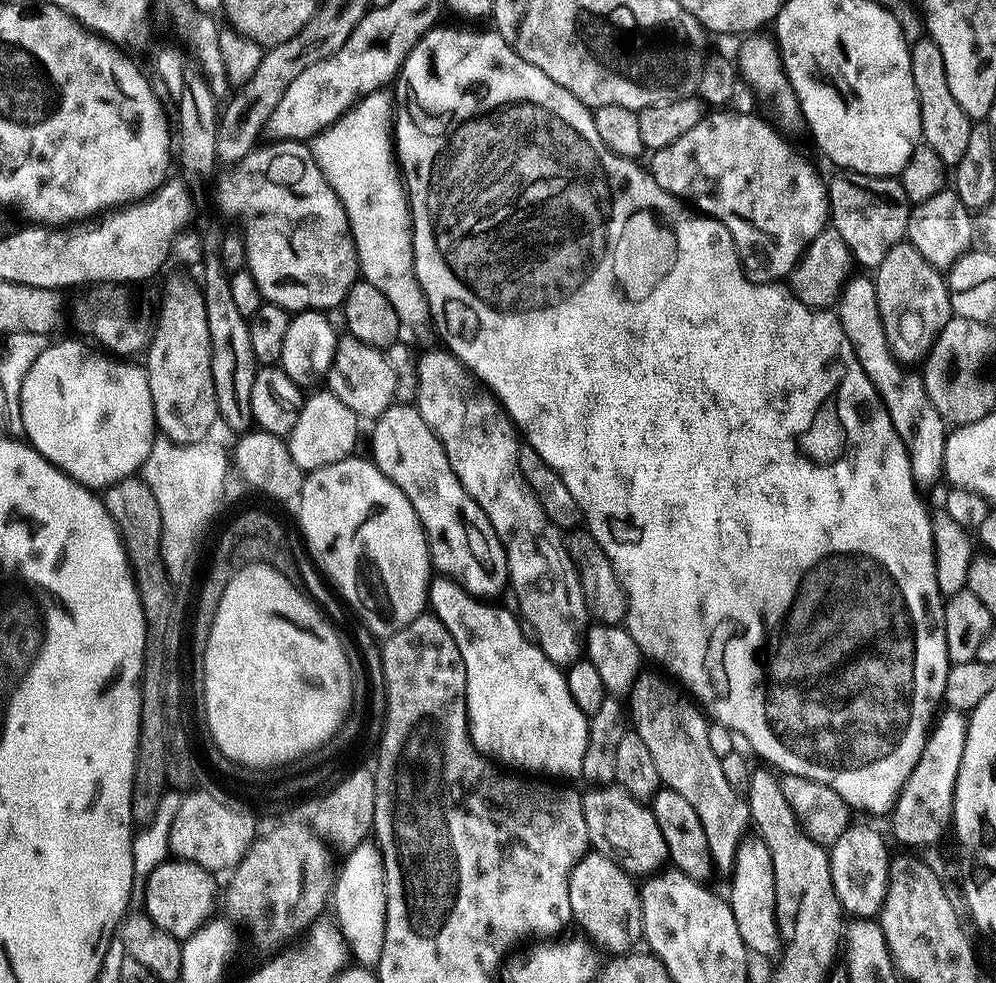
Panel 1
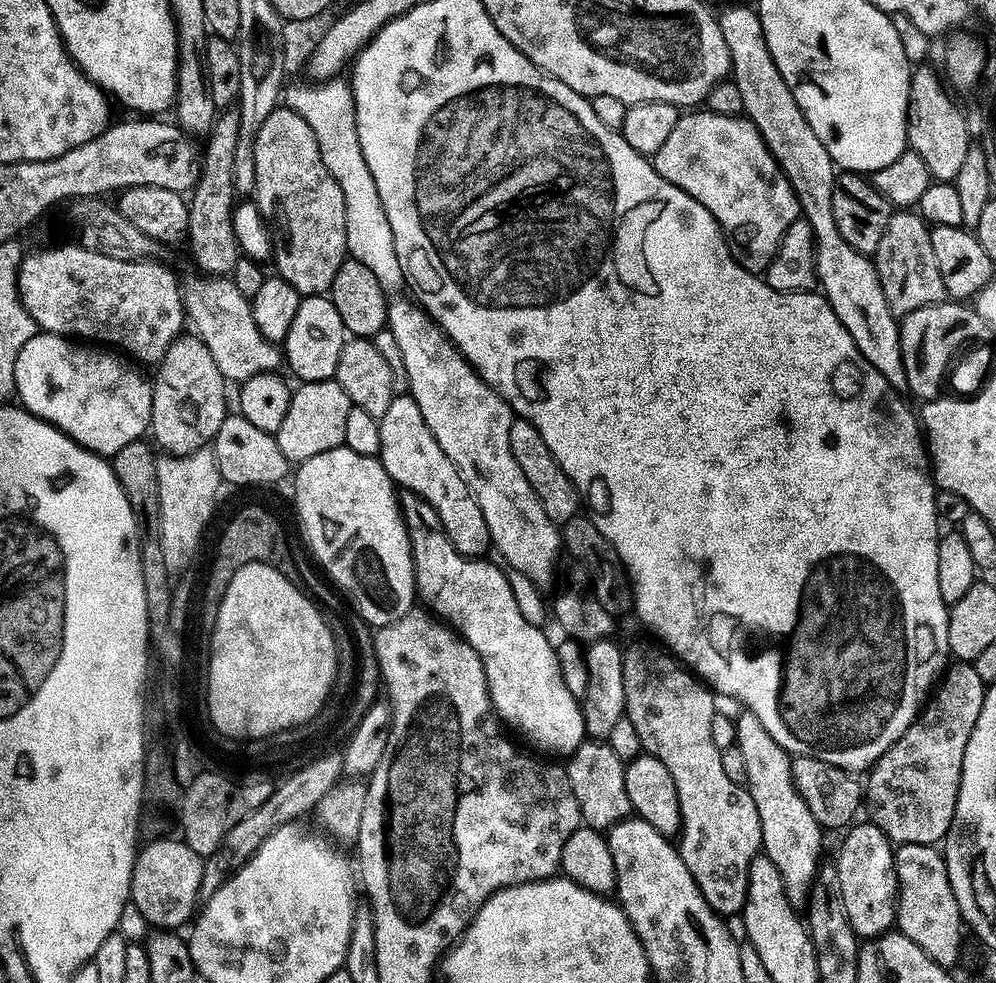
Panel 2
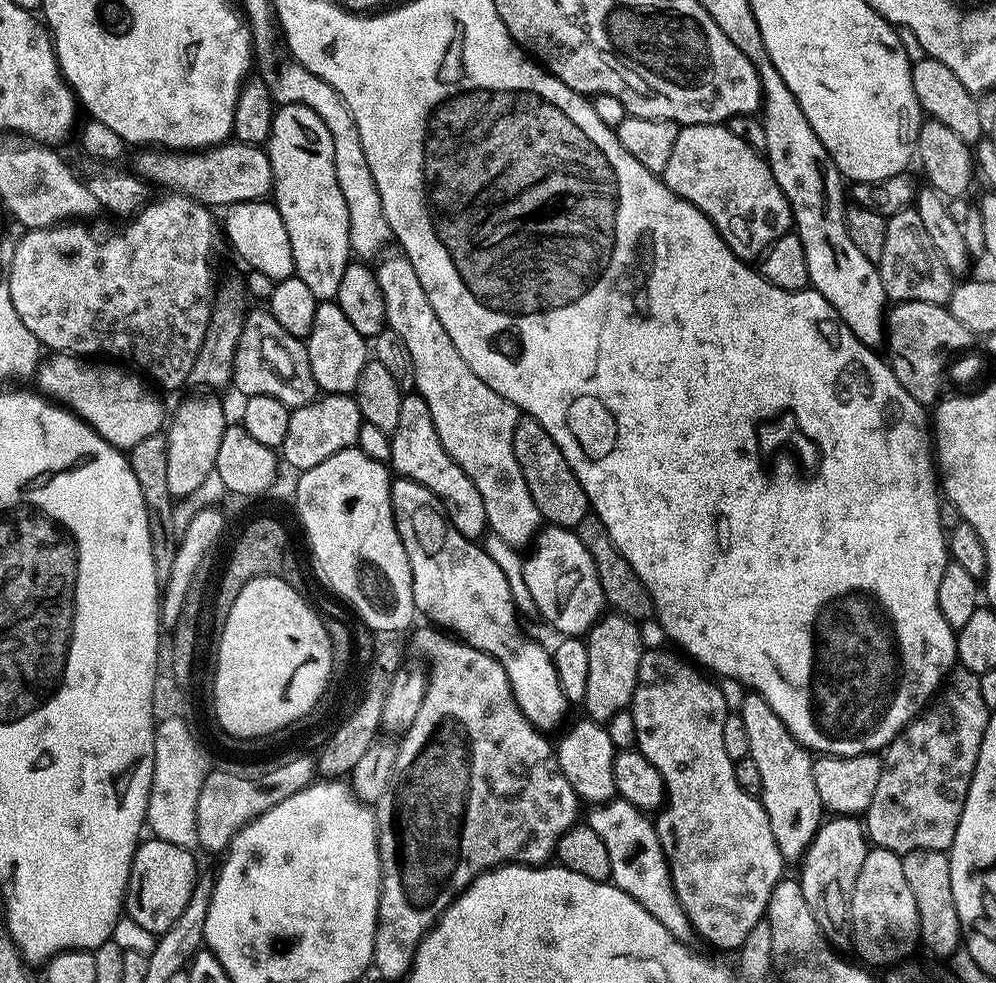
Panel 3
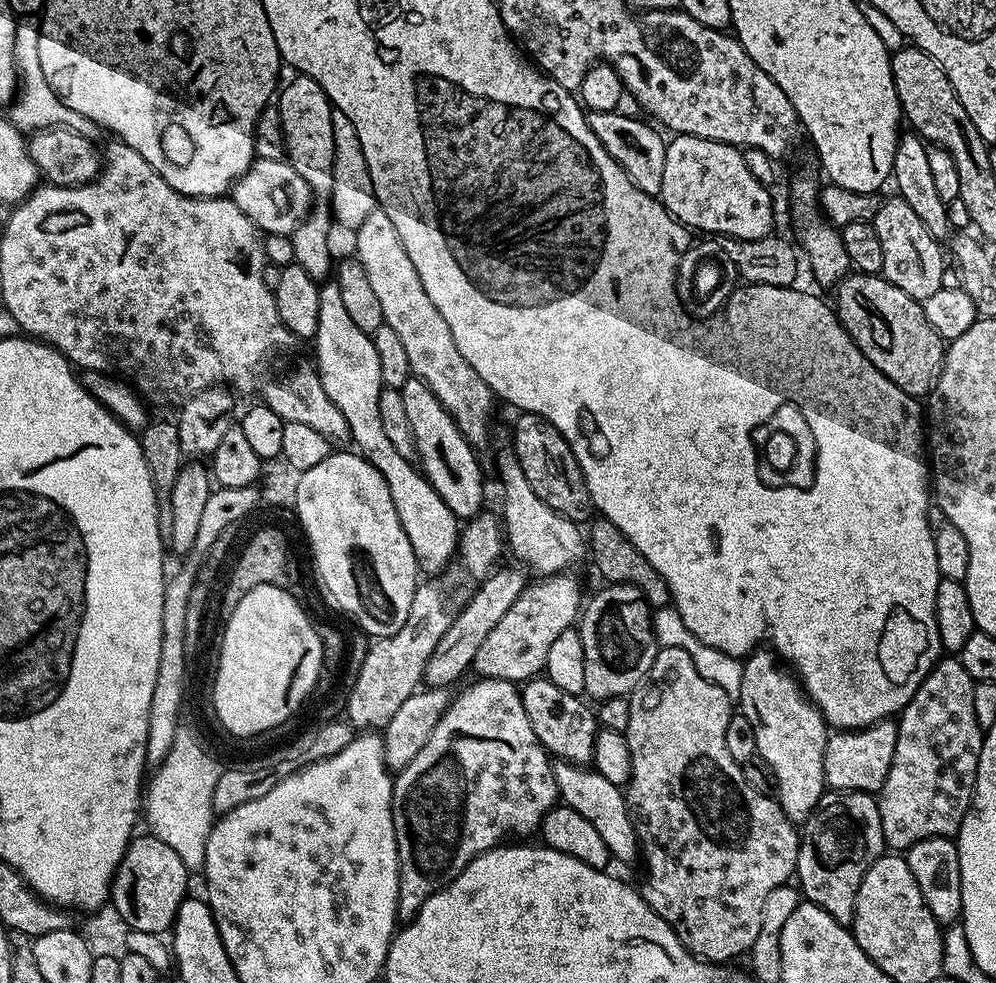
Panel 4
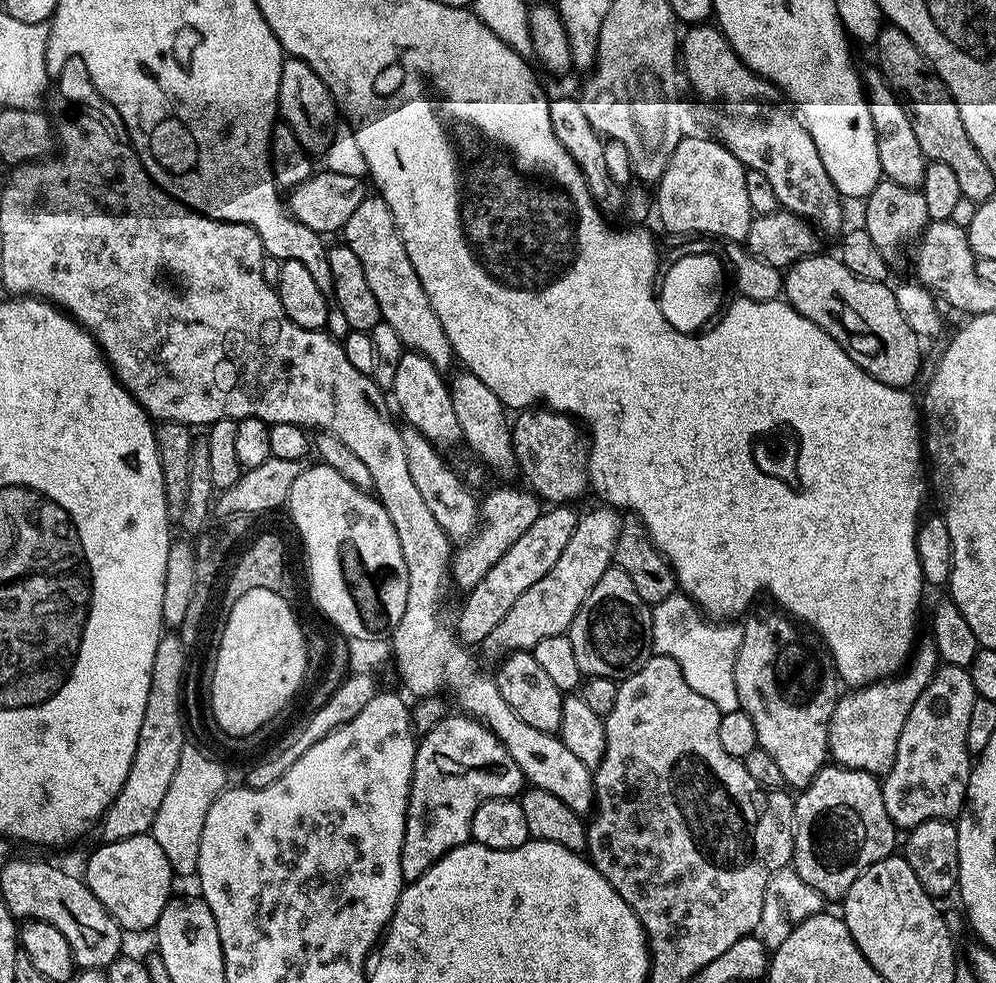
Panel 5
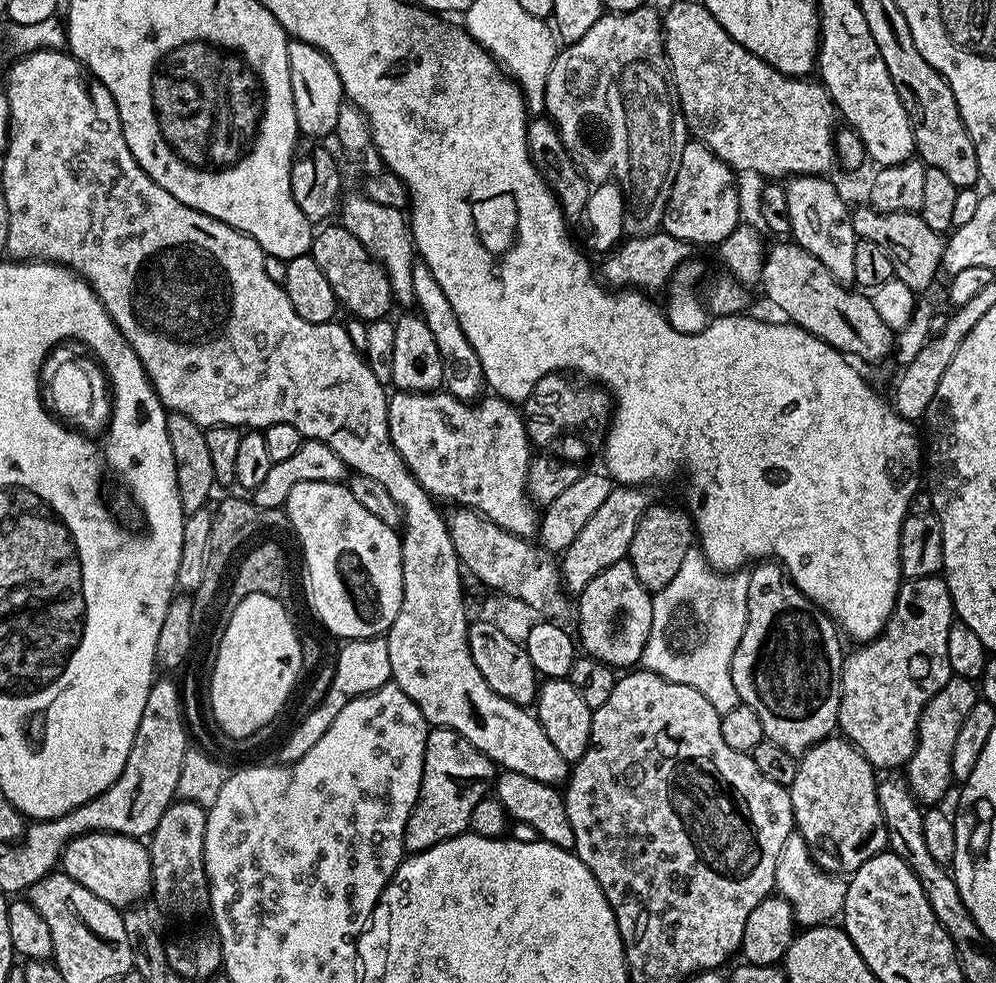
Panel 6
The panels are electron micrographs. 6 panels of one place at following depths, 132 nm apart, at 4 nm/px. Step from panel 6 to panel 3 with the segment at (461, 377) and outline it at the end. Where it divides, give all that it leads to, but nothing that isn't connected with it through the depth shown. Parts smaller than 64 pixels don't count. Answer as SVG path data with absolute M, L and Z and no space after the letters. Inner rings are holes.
M545 527L537 532L532 556L524 560L524 588L540 616L561 637L583 637L606 612L602 582L590 550L571 528Z

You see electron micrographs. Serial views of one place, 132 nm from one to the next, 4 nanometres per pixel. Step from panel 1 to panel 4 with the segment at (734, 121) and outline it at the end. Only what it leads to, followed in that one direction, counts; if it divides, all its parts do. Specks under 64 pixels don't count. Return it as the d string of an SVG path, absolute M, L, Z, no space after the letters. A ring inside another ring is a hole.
M676 134L671 139L667 141L659 199L673 218L689 230L697 228L716 236L760 240L773 235L772 192L750 173L741 149L697 136Z

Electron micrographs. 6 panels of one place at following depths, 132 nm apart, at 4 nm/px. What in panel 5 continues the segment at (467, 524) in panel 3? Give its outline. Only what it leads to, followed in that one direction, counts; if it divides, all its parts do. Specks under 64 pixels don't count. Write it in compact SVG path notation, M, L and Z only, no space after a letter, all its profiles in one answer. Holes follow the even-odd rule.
M406 350L398 358L398 371L394 373L394 386L390 396L396 399L400 412L405 416L407 427L417 428L437 449L452 448L461 443L460 423L454 414L452 389L447 379L443 380L441 369L418 352Z

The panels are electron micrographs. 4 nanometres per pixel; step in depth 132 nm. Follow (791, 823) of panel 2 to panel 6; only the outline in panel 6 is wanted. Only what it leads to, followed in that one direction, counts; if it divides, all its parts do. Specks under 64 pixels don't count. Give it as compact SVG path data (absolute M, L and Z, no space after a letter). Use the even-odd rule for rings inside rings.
M760 562L751 571L747 573L748 621L732 659L734 690L738 690L740 703L750 706L750 710L758 714L769 741L784 751L803 754L819 740L829 739L838 728L840 671L844 668L845 658L845 653L840 652L842 636L827 612L820 611L808 597L797 592L779 563Z

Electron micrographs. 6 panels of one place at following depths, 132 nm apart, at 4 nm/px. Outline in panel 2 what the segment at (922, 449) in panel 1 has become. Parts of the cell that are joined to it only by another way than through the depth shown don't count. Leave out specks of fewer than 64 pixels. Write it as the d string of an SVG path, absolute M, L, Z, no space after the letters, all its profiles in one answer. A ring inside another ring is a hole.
M736 4L719 13L718 19L732 54L730 76L738 90L742 90L747 119L760 131L760 137L772 151L776 164L784 171L794 190L803 219L808 220L813 228L815 273L822 294L828 299L834 314L838 314L842 326L846 326L850 338L854 338L861 354L889 380L893 388L903 389L904 356L900 352L897 317L892 315L886 302L875 263L865 253L854 250L846 238L842 238L834 218L834 186L838 169L832 163L824 143L808 125L789 81L778 70L766 46L759 15L753 9L751 12Z

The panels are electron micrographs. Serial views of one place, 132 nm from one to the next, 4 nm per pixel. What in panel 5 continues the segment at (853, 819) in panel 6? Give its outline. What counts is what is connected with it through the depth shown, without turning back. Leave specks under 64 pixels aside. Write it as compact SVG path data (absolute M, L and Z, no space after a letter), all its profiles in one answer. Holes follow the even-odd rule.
M825 766L820 773L795 797L794 827L796 837L792 847L791 867L806 882L814 886L825 901L843 901L844 896L854 886L857 878L874 862L885 860L898 848L898 829L893 824L890 814L886 814L886 802L882 802L881 781L869 772L850 770L839 766Z

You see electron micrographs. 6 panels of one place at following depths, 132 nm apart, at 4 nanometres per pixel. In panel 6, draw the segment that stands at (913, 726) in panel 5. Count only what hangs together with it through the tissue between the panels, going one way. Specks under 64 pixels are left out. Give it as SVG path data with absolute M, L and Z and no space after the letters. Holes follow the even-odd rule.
M953 676L926 702L920 715L916 731L916 749L906 765L906 779L909 790L916 795L917 801L924 806L936 806L954 784L950 758L954 754L954 742L958 739L958 730L962 730L962 722L966 714L976 704L978 688L971 680L963 680L961 676Z

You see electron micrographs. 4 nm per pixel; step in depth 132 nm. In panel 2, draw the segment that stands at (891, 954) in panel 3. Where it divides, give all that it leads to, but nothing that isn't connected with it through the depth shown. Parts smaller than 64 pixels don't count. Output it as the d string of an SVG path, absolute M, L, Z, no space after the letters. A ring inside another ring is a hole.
M856 822L843 833L840 853L834 857L840 897L857 937L883 936L896 923L896 857L894 845L876 824Z

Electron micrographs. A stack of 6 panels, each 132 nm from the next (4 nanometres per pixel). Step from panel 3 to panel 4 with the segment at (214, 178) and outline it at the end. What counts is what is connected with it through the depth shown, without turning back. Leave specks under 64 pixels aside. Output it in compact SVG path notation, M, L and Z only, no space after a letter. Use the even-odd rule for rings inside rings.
M253 159L246 174L242 174L232 185L230 199L261 233L287 237L291 237L292 231L307 218L314 203L310 186L306 186L302 174L298 174L298 170L294 170L294 166L287 159Z

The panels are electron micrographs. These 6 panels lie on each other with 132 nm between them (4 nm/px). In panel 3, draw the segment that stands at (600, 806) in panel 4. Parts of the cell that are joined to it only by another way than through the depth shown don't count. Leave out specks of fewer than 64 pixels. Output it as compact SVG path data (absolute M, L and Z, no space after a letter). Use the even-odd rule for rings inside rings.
M613 798L607 804L589 807L587 811L586 822L598 834L598 838L606 842L606 854L610 854L611 883L619 886L626 894L630 894L630 898L634 898L634 902L638 902L638 906L642 906L646 914L654 914L654 918L658 918L658 922L662 922L662 926L666 926L666 930L670 930L670 934L674 934L676 940L691 941L694 936L692 923L688 920L686 910L682 910L678 902L678 894L674 894L668 859L658 842L655 823L630 802L619 798Z

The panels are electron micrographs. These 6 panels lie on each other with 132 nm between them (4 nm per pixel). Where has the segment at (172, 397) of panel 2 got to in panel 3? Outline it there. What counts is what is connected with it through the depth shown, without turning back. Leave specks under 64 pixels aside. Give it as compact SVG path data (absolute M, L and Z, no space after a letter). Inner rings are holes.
M196 394L176 413L171 413L170 423L166 428L168 449L166 450L166 483L174 498L188 497L195 493L206 476L216 467L218 445L222 443L222 434L226 427L224 408L212 394Z

